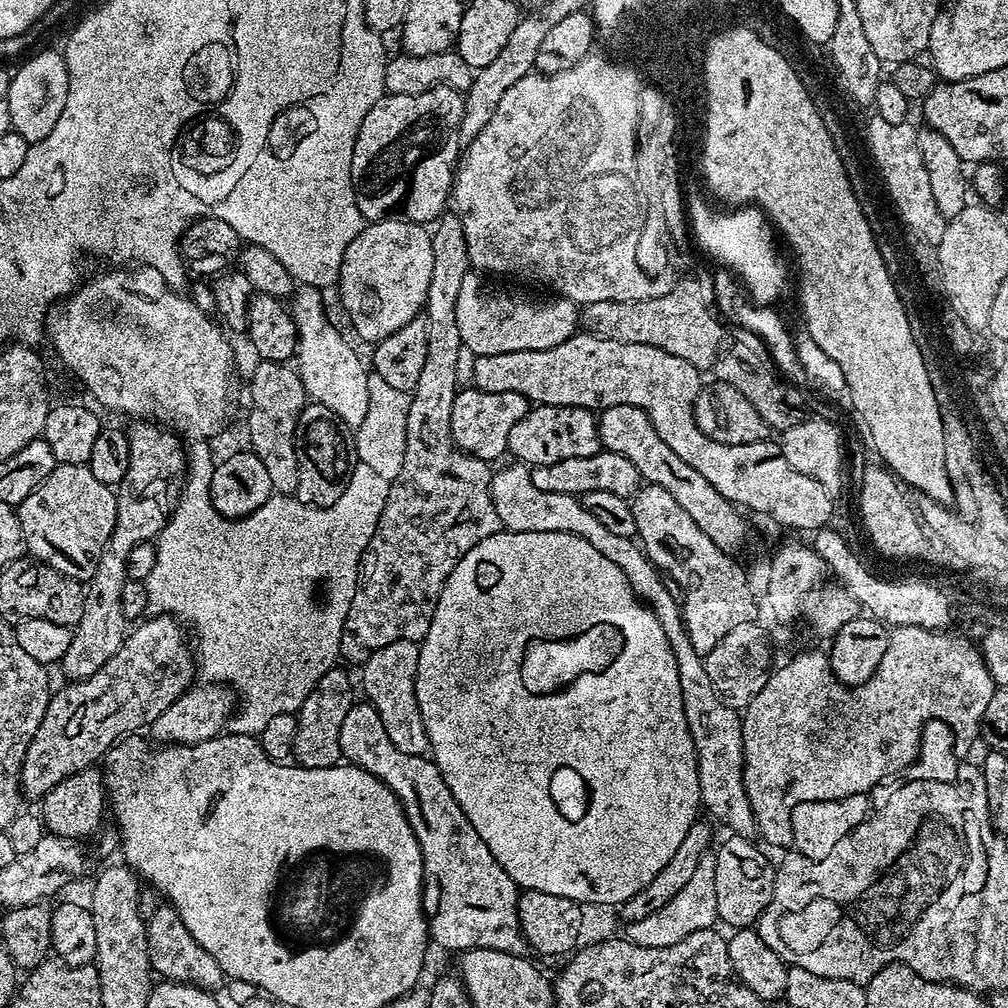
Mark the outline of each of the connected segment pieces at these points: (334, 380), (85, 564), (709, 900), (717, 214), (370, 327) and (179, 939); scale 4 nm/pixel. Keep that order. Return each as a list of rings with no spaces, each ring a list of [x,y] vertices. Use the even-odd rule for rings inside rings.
[[[299,285],[289,297],[288,313],[296,328],[296,354],[294,357],[294,367],[302,384],[305,395],[315,403],[326,406],[333,410],[349,429],[360,428],[362,421],[366,418],[366,411],[369,405],[369,371],[366,364],[356,354],[349,342],[340,334],[339,330],[328,320],[328,314],[324,306],[323,291],[308,285]]]
[[[57,464],[18,506],[18,515],[29,557],[58,570],[63,576],[86,582],[94,574],[102,558],[102,550],[106,550],[106,542],[110,542],[110,534],[116,525],[116,492],[109,485],[98,482],[87,464]]]
[[[715,851],[702,854],[694,875],[662,910],[658,910],[649,916],[641,916],[639,920],[631,921],[627,925],[626,938],[632,944],[638,946],[674,946],[674,942],[682,942],[690,934],[698,930],[706,930],[713,927],[718,920],[718,897],[714,886],[714,866],[716,865]]]
[[[690,178],[687,182],[685,179],[686,218],[690,220],[695,244],[716,262],[717,267],[725,269],[736,278],[751,303],[764,307],[775,305],[786,286],[786,270],[778,258],[777,237],[771,221],[755,206],[716,210],[705,197],[707,195],[699,179]]]
[[[389,218],[386,220],[374,220],[365,223],[364,229],[358,234],[358,238],[354,238],[354,242],[350,242],[350,246],[346,246],[346,254],[342,258],[340,266],[340,278],[338,281],[338,289],[340,288],[340,304],[344,307],[344,312],[348,315],[348,320],[352,323],[352,328],[364,340],[369,340],[369,345],[375,346],[381,340],[385,340],[390,334],[394,334],[394,330],[402,330],[402,326],[406,326],[406,322],[417,319],[424,311],[424,303],[426,302],[426,290],[430,290],[430,273],[434,271],[434,250],[432,249],[432,234],[425,225],[415,224],[403,218]]]
[[[160,902],[160,905],[153,910],[152,916],[150,912],[146,923],[148,957],[152,971],[157,977],[174,984],[193,984],[196,988],[211,993],[215,993],[216,988],[220,990],[225,987],[226,977],[222,966],[218,966],[218,962],[214,962],[214,957],[206,954],[206,950],[202,950],[198,942],[194,942],[190,930],[186,930],[186,922],[182,922],[182,918],[171,904]]]

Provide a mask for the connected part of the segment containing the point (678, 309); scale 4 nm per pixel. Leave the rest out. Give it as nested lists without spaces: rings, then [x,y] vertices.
[[[697,271],[690,282],[681,279],[670,294],[649,300],[630,302],[594,302],[582,312],[582,324],[589,333],[605,336],[614,342],[658,346],[682,362],[701,370],[711,369],[716,363],[720,343],[724,341],[725,321],[716,306],[712,276]]]

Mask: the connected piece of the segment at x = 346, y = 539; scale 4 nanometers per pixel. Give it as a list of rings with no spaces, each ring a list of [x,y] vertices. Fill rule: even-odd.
[[[196,442],[193,444],[196,445],[193,448],[189,447],[186,452],[186,475],[180,499],[177,501],[176,508],[166,527],[157,536],[154,567],[144,581],[148,602],[147,611],[153,615],[173,615],[183,623],[187,624],[188,622],[194,626],[199,640],[198,646],[196,645],[199,675],[204,676],[202,678],[207,683],[221,683],[225,686],[231,686],[238,693],[238,711],[230,721],[231,731],[238,736],[259,737],[260,731],[266,727],[266,722],[270,722],[270,718],[275,718],[278,714],[299,713],[302,702],[306,702],[310,690],[314,690],[314,686],[318,686],[322,674],[337,667],[338,661],[341,659],[342,626],[346,622],[350,602],[354,602],[354,590],[360,577],[360,559],[364,557],[364,551],[368,548],[370,538],[374,538],[378,518],[382,518],[390,481],[382,478],[371,466],[357,463],[353,467],[352,477],[346,486],[346,494],[342,494],[342,498],[338,498],[338,502],[334,502],[329,508],[314,508],[311,504],[303,504],[296,499],[295,495],[284,494],[275,502],[263,504],[250,516],[230,520],[214,510],[209,494],[210,478],[213,477],[216,458],[213,458],[211,450],[204,445],[207,443]],[[319,580],[328,587],[328,593],[325,594],[320,608],[316,605],[316,583]]]

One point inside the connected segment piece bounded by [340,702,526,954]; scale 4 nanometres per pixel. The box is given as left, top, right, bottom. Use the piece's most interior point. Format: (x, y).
(469, 902)

